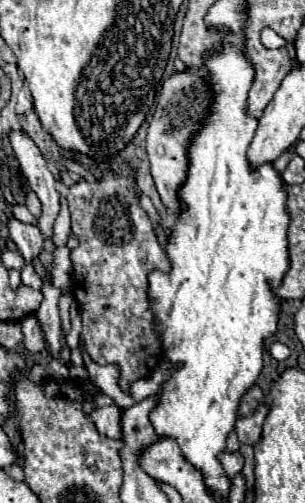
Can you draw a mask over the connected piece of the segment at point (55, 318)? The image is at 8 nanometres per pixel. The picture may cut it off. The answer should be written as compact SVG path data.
M45 274L41 280L43 280L43 286L41 286L43 302L41 302L41 308L35 312L35 316L37 316L37 320L43 328L51 356L59 358L59 352L61 352L61 346L63 346L63 332L61 332L61 318L59 318L57 300L61 296L61 290L51 284L49 274Z

